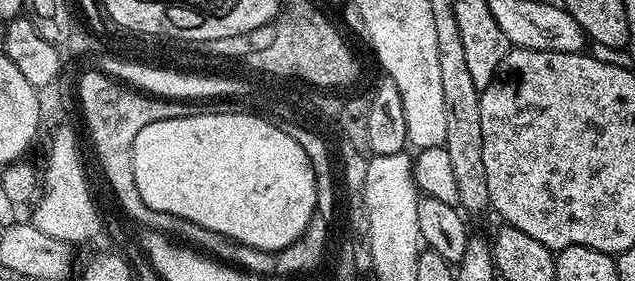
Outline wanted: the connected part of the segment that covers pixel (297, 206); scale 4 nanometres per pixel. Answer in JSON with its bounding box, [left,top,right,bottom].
[133,110,316,252]

